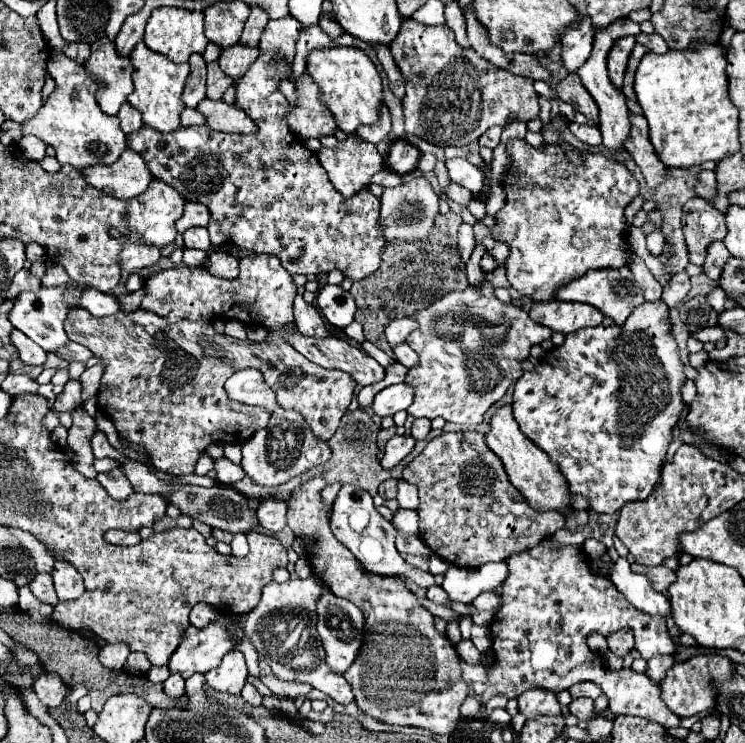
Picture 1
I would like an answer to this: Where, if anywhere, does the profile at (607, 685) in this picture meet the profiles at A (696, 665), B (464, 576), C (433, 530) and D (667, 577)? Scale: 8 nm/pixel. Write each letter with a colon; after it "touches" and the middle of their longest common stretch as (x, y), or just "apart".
A: touches (666, 705)
B: touches (508, 572)
C: touches (528, 549)
D: apart

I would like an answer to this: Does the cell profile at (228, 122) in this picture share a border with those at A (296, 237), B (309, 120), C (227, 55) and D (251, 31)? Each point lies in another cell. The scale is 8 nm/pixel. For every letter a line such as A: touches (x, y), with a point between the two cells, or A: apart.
A: touches (236, 131)
B: apart
C: apart
D: apart

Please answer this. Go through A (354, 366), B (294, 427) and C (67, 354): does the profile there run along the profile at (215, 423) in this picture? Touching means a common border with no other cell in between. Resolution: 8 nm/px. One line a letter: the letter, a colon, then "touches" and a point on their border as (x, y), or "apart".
A: touches (315, 362)
B: touches (304, 420)
C: touches (81, 344)

